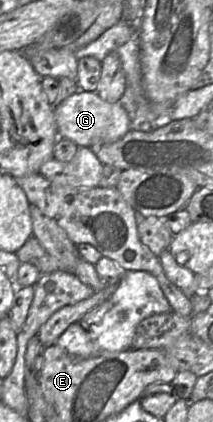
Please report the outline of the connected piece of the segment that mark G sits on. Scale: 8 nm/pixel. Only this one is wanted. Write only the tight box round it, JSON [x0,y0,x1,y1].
[54,91,131,147]

